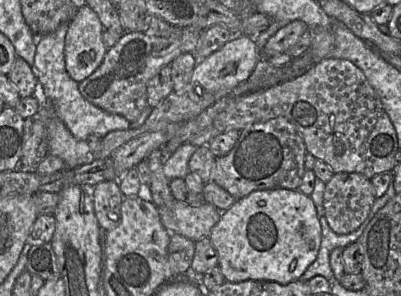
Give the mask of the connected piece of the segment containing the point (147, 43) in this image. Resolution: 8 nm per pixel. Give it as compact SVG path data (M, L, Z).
M195 26L181 27L174 30L169 37L145 34L144 32L124 32L120 39L109 48L100 66L78 84L79 92L93 105L102 110L122 115L130 123L137 120L147 106L147 84L165 65L183 53L194 53L203 30Z

